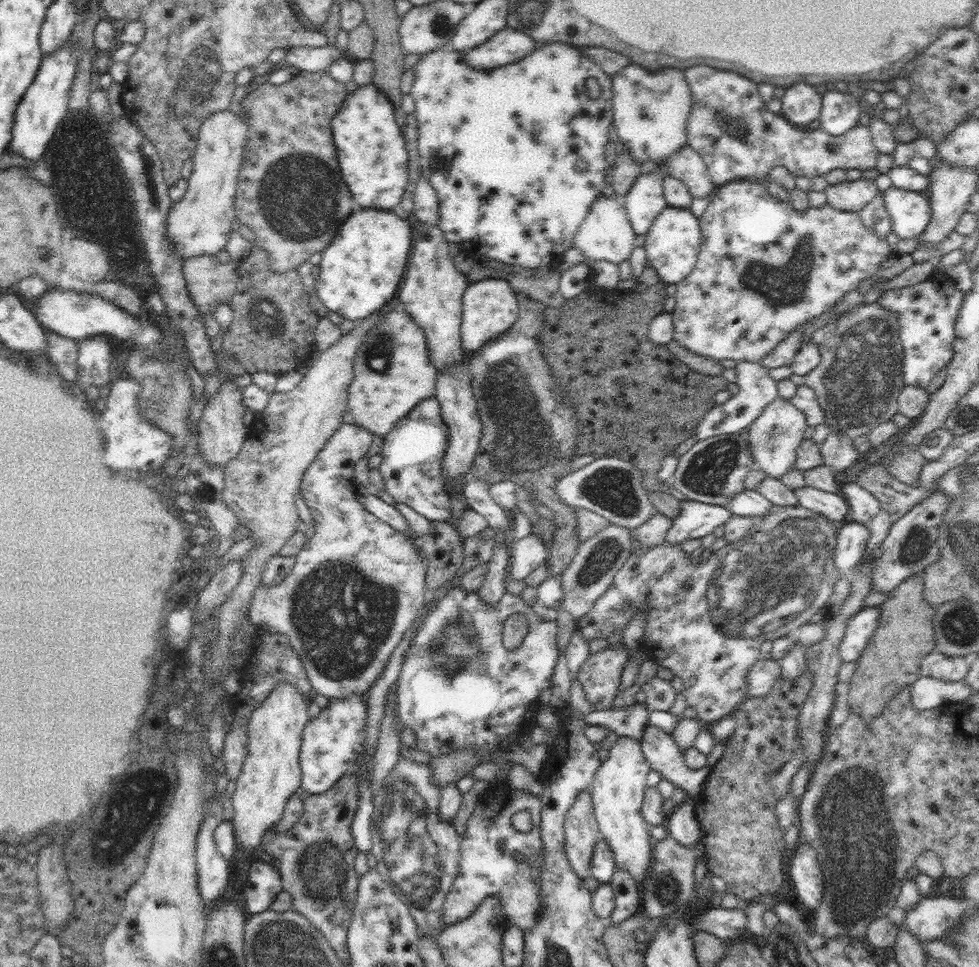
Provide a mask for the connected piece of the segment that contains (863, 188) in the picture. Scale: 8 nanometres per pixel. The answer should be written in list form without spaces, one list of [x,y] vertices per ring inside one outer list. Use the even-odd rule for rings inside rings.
[[[860,179],[828,185],[825,190],[827,203],[836,210],[859,213],[878,193],[876,183]]]

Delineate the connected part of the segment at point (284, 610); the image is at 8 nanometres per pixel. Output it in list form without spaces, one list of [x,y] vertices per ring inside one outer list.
[[[342,423],[310,463],[299,492],[314,516],[314,536],[297,554],[295,565],[280,584],[256,587],[249,608],[249,617],[256,628],[265,624],[268,630],[289,638],[303,662],[307,692],[329,699],[345,699],[369,691],[429,597],[425,557],[418,548],[419,543],[414,544],[412,538],[374,516],[355,496],[358,485],[353,477],[354,466],[368,452],[372,435],[360,425]]]

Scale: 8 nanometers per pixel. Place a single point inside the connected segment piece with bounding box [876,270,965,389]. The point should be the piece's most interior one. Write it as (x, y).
(928, 311)

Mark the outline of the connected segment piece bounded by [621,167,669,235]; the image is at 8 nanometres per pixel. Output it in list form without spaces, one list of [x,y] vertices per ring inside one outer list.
[[[658,167],[647,174],[638,175],[621,201],[634,232],[646,235],[654,219],[669,206],[663,193],[663,176]]]

